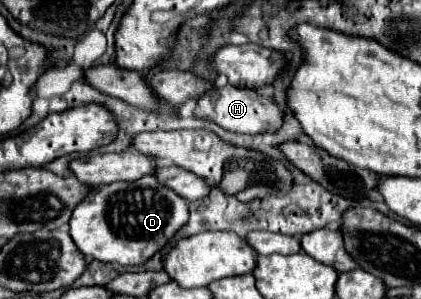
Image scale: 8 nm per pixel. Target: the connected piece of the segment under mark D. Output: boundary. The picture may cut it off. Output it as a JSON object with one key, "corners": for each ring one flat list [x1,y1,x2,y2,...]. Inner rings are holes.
{"corners":[[143,176,133,182,113,182,109,186,91,188,87,198,83,198,71,214,69,234,87,258,121,266,139,266,163,248,187,218,189,208,179,194,159,184,155,176]]}

